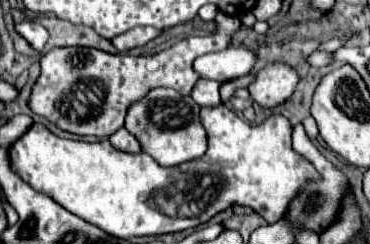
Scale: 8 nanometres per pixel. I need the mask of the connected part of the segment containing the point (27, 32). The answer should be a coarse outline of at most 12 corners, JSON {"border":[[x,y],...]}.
{"border":[[33,20],[17,24],[19,32],[37,52],[49,40],[47,28]]}

